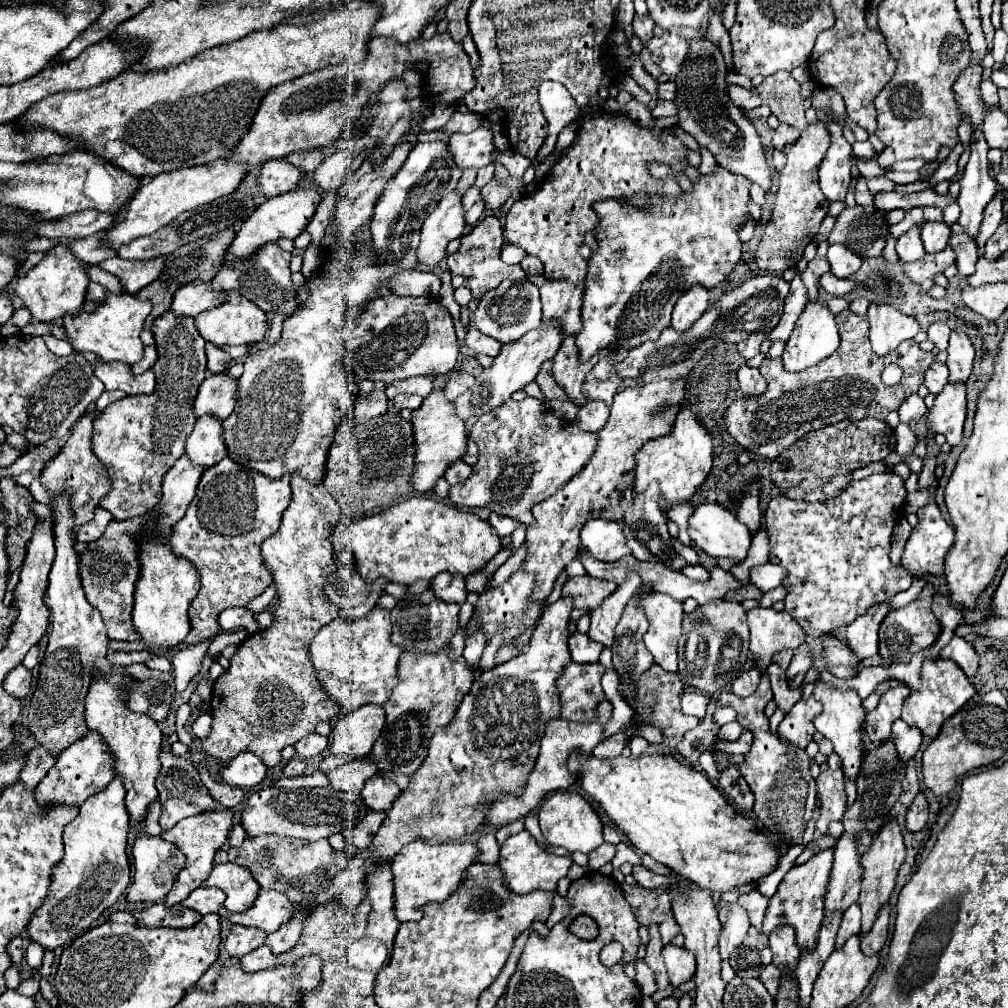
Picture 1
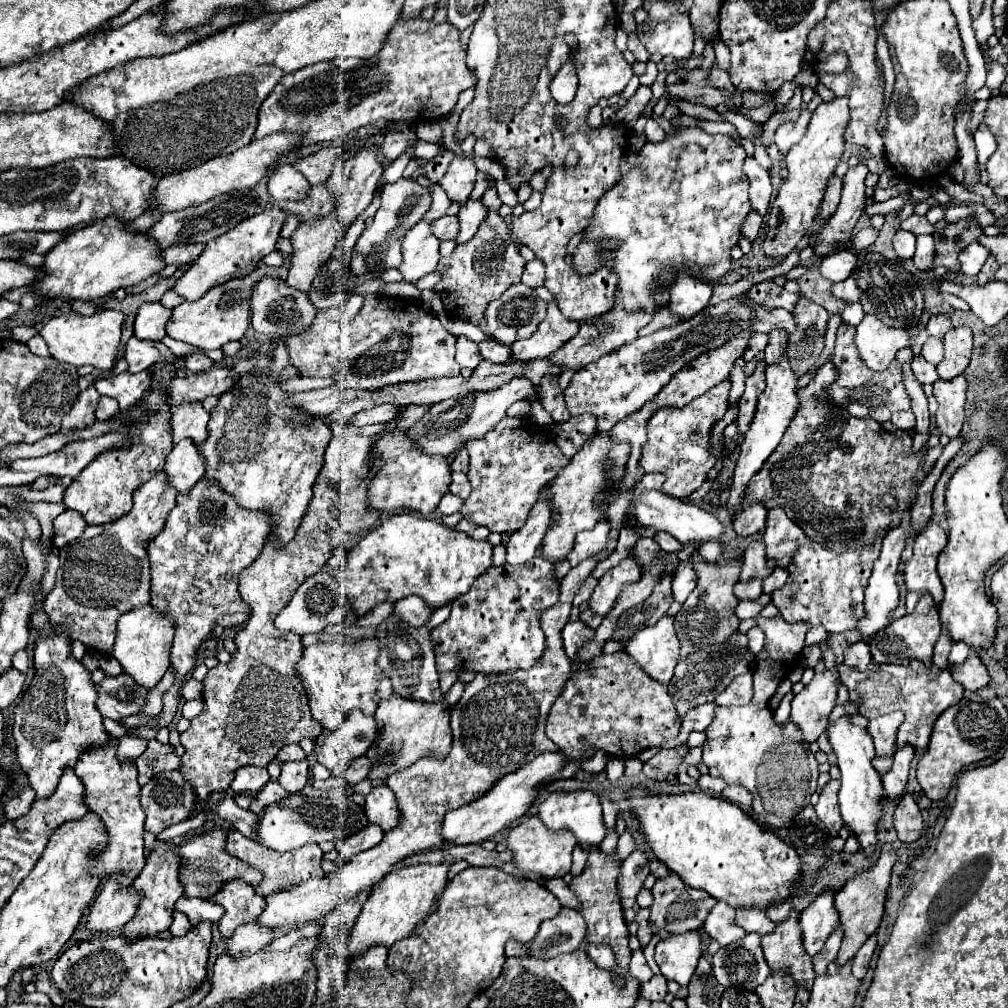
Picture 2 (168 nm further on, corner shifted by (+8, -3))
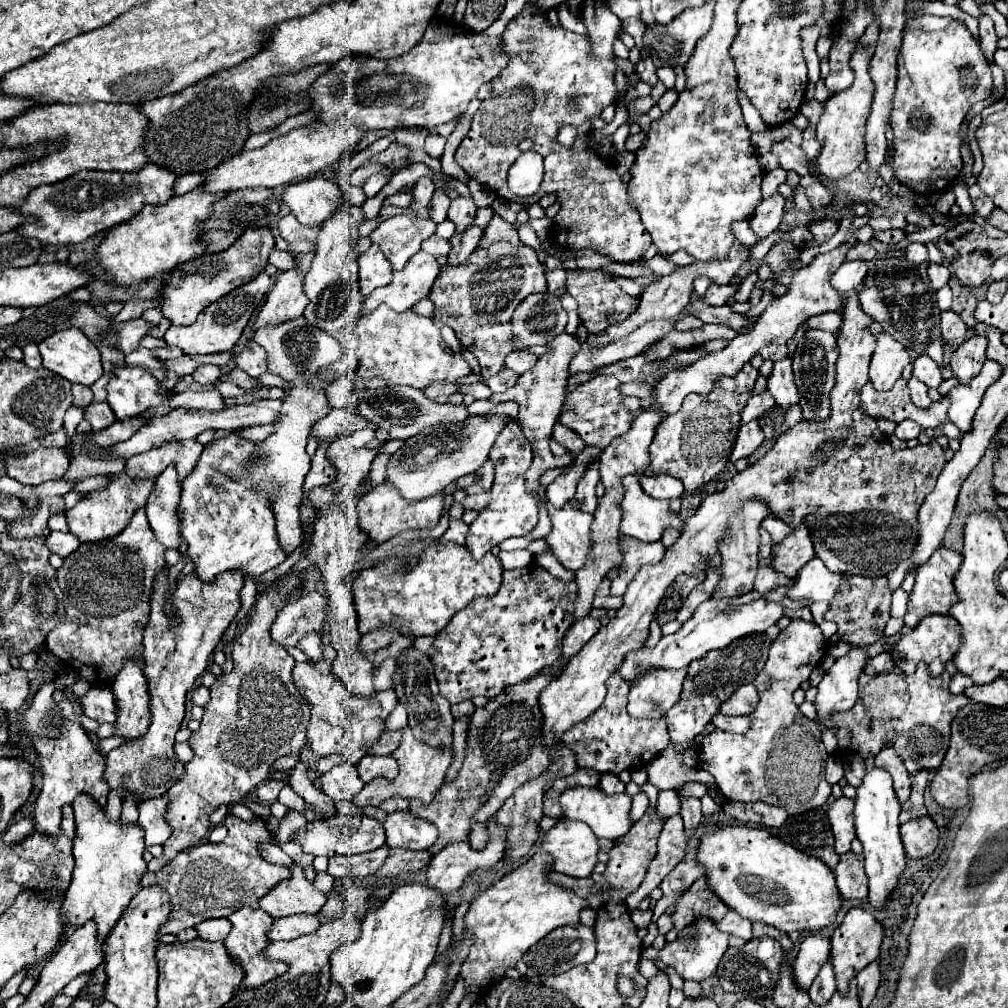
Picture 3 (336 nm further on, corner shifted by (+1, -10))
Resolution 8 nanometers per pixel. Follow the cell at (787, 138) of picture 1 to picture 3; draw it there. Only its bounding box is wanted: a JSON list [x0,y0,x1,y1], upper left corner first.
[802,127,820,159]

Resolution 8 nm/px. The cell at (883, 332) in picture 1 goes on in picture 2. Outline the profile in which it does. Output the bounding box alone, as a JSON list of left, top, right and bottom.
[855,314,909,370]

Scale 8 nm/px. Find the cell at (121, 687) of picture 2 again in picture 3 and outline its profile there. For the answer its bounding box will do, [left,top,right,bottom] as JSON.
[82,685,118,723]

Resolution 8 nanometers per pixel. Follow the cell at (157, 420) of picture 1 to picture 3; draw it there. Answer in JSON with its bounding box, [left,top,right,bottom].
[66,473,156,541]

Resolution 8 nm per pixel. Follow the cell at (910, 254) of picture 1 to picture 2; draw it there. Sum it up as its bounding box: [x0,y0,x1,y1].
[893,230,915,258]

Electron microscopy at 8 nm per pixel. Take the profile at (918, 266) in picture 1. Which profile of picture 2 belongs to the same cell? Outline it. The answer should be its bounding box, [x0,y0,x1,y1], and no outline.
[935,218,983,272]

